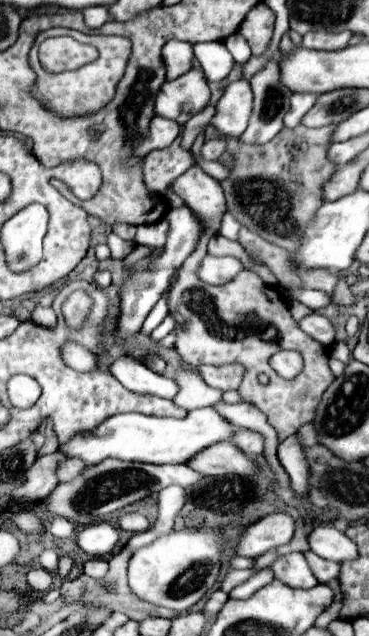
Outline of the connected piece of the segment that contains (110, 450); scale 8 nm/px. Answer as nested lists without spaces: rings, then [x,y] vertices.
[[[214,408],[190,410],[186,418],[164,418],[164,416],[144,416],[144,414],[118,414],[100,424],[94,432],[80,434],[68,446],[60,448],[72,458],[80,458],[86,464],[102,462],[104,458],[148,462],[148,464],[186,464],[200,450],[230,440],[236,428],[222,418]]]

